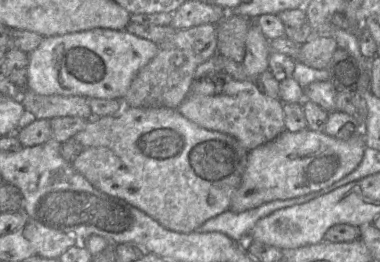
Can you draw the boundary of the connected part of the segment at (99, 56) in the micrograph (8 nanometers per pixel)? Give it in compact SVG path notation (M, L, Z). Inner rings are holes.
M91 29L45 37L29 55L26 88L40 95L122 100L133 78L157 54L158 45L126 30Z

